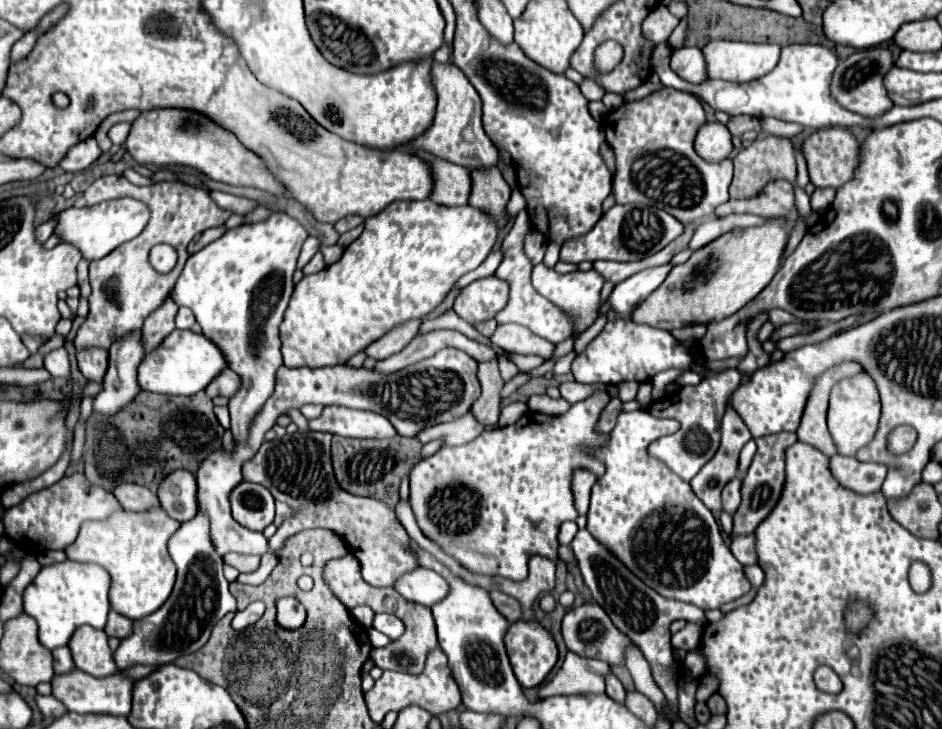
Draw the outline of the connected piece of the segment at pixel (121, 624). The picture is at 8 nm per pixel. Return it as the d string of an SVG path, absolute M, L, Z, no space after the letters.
M110 612L108 614L108 622L106 622L106 628L104 628L104 632L108 634L108 636L116 636L116 638L126 638L126 636L130 636L132 634L132 622L128 620L128 618L124 618L122 614L118 614L118 612Z

